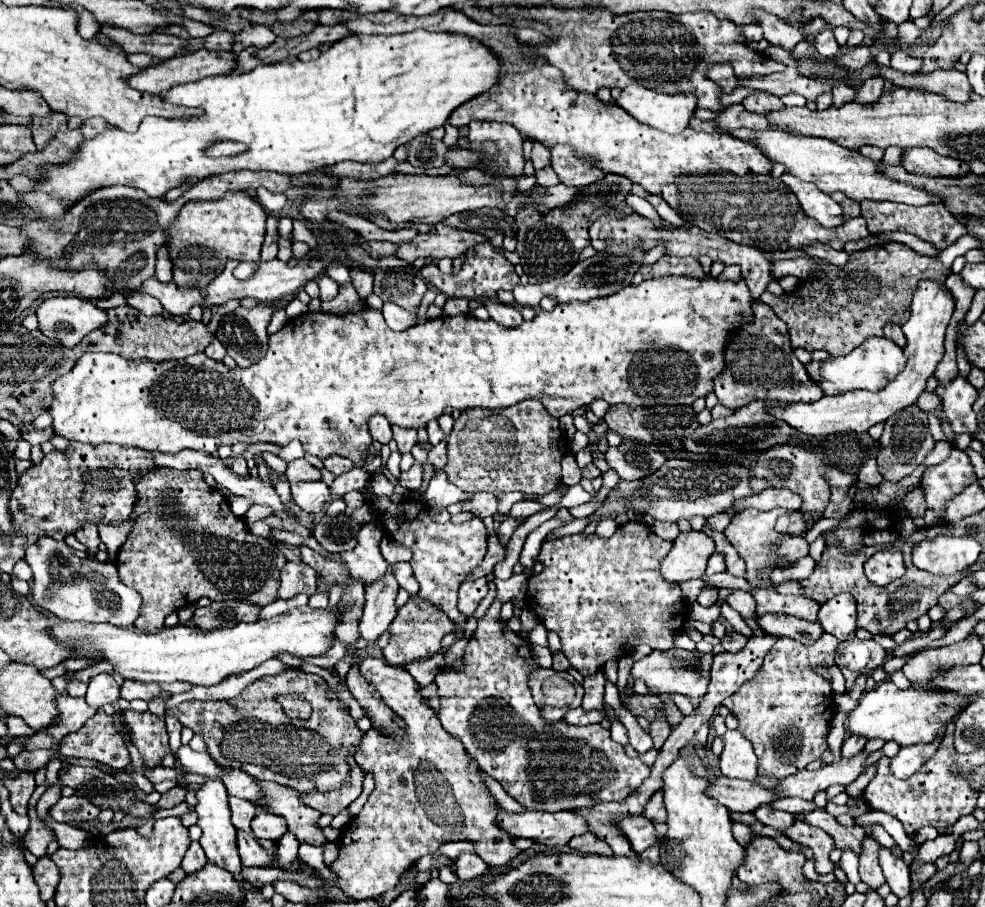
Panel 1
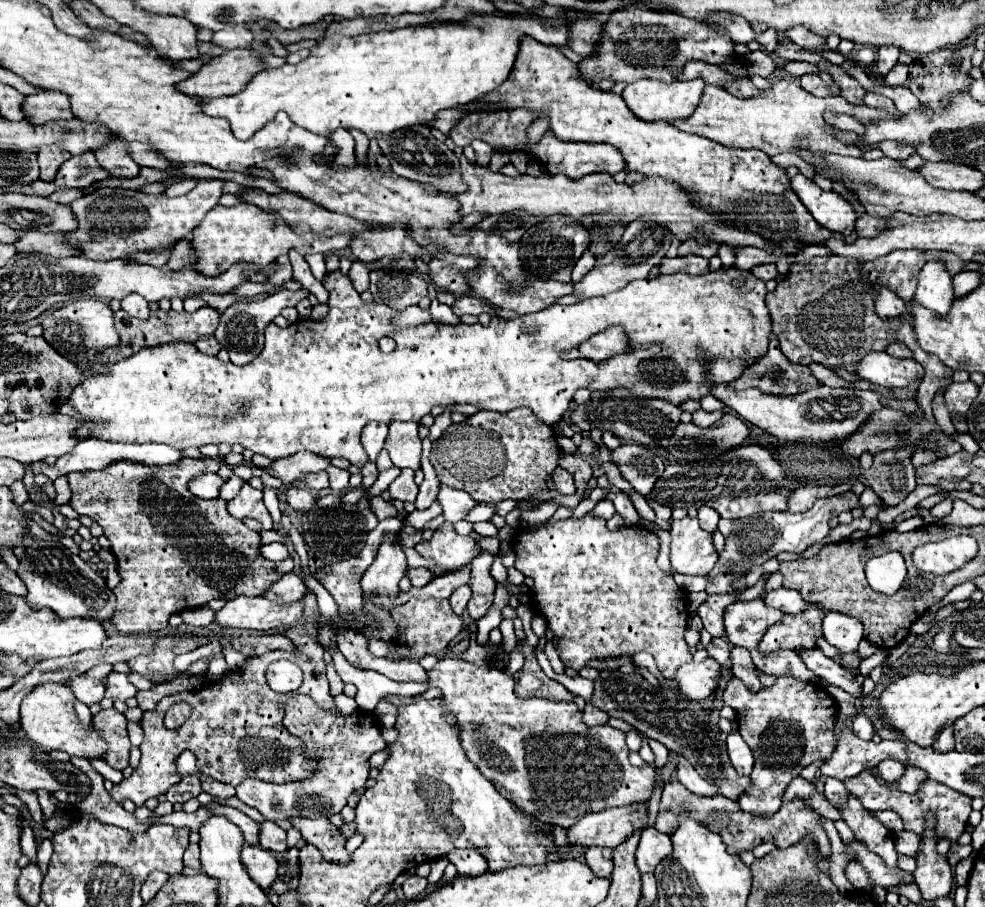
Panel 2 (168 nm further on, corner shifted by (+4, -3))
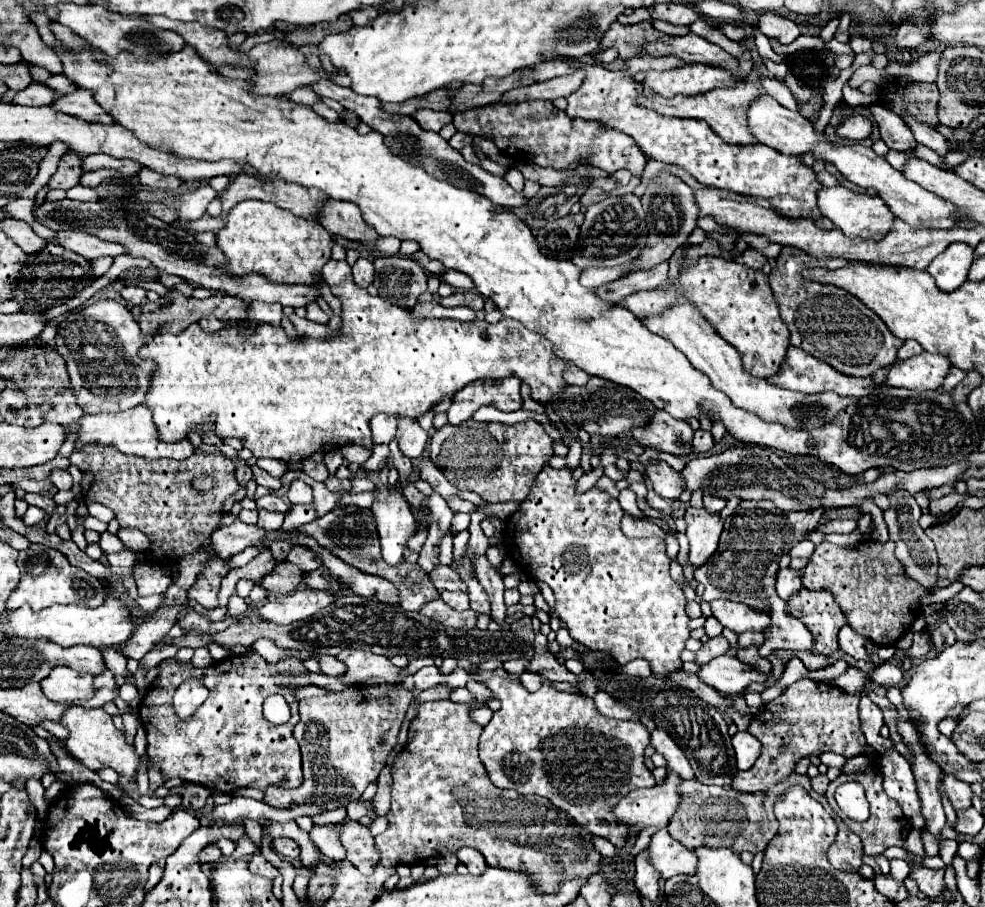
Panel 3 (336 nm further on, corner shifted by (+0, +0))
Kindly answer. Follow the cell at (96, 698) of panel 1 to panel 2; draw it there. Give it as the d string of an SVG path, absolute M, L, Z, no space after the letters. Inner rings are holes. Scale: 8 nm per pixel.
M86 674L78 676L78 678L72 678L68 682L68 686L72 688L74 696L84 702L86 706L94 704L94 702L100 702L104 698L104 684L100 680L94 680L94 678L88 678Z

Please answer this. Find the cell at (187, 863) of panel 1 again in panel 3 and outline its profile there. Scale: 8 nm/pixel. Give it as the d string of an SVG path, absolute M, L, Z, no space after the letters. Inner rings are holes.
M206 845L200 853L198 853L198 859L200 859L200 863L212 863L212 861L216 861L216 857L220 857L222 853L220 853L220 849L216 847L216 845Z

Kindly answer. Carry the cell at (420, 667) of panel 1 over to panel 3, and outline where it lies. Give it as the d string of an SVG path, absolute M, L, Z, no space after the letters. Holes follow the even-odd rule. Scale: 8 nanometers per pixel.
M347 647L341 651L339 658L348 667L344 683L360 685L370 677L380 677L388 683L400 683L404 679L404 669L392 665L390 659L384 655Z

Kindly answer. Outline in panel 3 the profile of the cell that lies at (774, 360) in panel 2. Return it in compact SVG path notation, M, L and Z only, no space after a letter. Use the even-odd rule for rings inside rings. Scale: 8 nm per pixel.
M788 347L786 359L780 365L780 371L772 377L768 377L770 383L782 387L782 389L790 389L790 391L800 391L800 393L822 393L822 391L836 391L840 395L850 395L850 397L864 397L868 395L876 383L866 377L866 379L854 379L854 377L844 377L842 373L836 373L836 369L832 369L830 365L822 365L820 361L816 361L812 355L804 353L802 349L796 347Z

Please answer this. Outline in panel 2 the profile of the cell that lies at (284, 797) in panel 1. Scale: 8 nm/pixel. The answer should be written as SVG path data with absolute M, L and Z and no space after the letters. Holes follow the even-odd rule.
M290 818L292 826L302 832L302 838L316 846L326 860L336 862L336 864L348 864L352 860L352 854L346 852L346 838L340 834L340 830L328 820L328 818L318 818L318 820L308 820L308 818Z

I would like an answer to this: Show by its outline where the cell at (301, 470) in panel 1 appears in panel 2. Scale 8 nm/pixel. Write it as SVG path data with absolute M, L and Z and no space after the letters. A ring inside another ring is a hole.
M326 472L308 474L308 476L306 476L306 486L308 486L308 488L314 488L314 490L328 488L328 474L326 474Z

